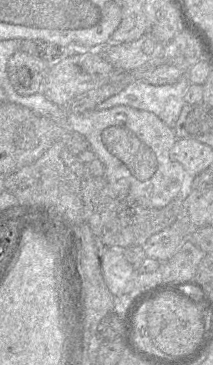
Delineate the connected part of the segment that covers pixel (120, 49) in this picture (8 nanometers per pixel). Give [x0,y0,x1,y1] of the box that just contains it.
[102,34,165,71]

